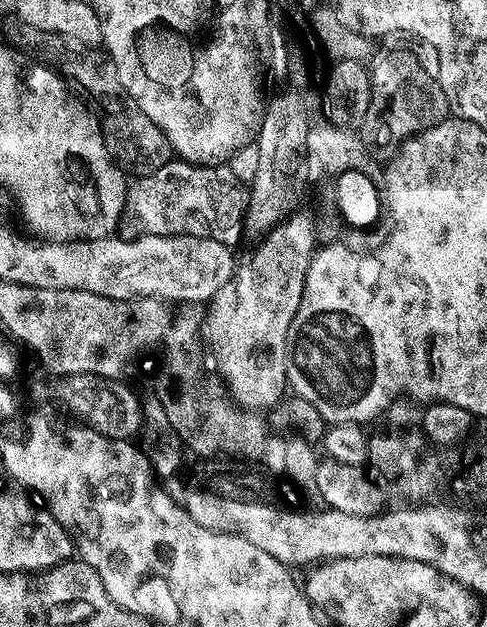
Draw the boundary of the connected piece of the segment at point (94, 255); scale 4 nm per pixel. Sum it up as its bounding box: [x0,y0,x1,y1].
[24,235,234,303]

